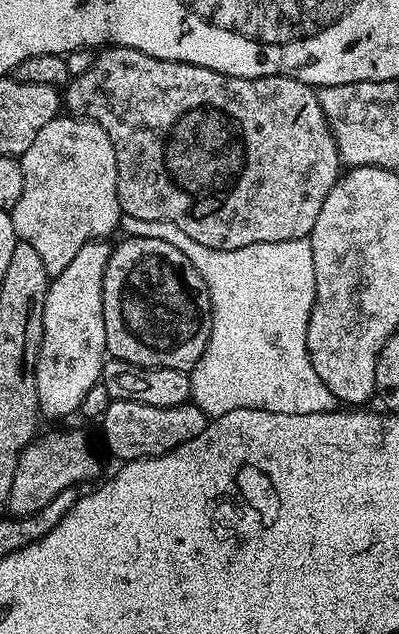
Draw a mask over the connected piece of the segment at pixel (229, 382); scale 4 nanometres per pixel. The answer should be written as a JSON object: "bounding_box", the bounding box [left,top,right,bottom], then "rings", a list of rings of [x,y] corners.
{"bounding_box":[120,215,334,418],"rings":[[[122,215],[120,231],[126,237],[159,238],[171,242],[188,256],[191,266],[205,279],[209,301],[212,302],[211,334],[201,357],[194,362],[189,372],[191,397],[203,410],[203,414],[216,418],[227,414],[230,408],[262,408],[275,414],[323,414],[334,407],[330,392],[318,381],[315,370],[309,367],[307,354],[307,322],[311,298],[315,294],[315,266],[309,259],[309,242],[284,240],[263,242],[252,248],[239,250],[215,250],[205,248],[203,242],[195,242],[183,234],[175,222],[140,220]]]}

